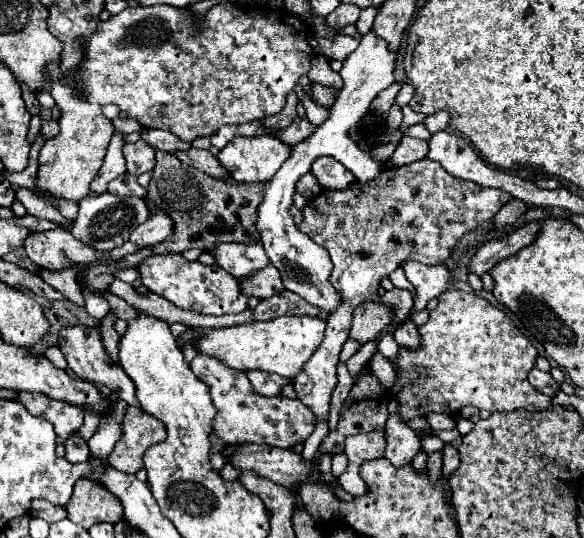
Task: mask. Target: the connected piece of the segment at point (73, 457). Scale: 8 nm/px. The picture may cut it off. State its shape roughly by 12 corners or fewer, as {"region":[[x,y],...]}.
{"region":[[78,434],[64,440],[66,460],[86,462],[90,448]]}

